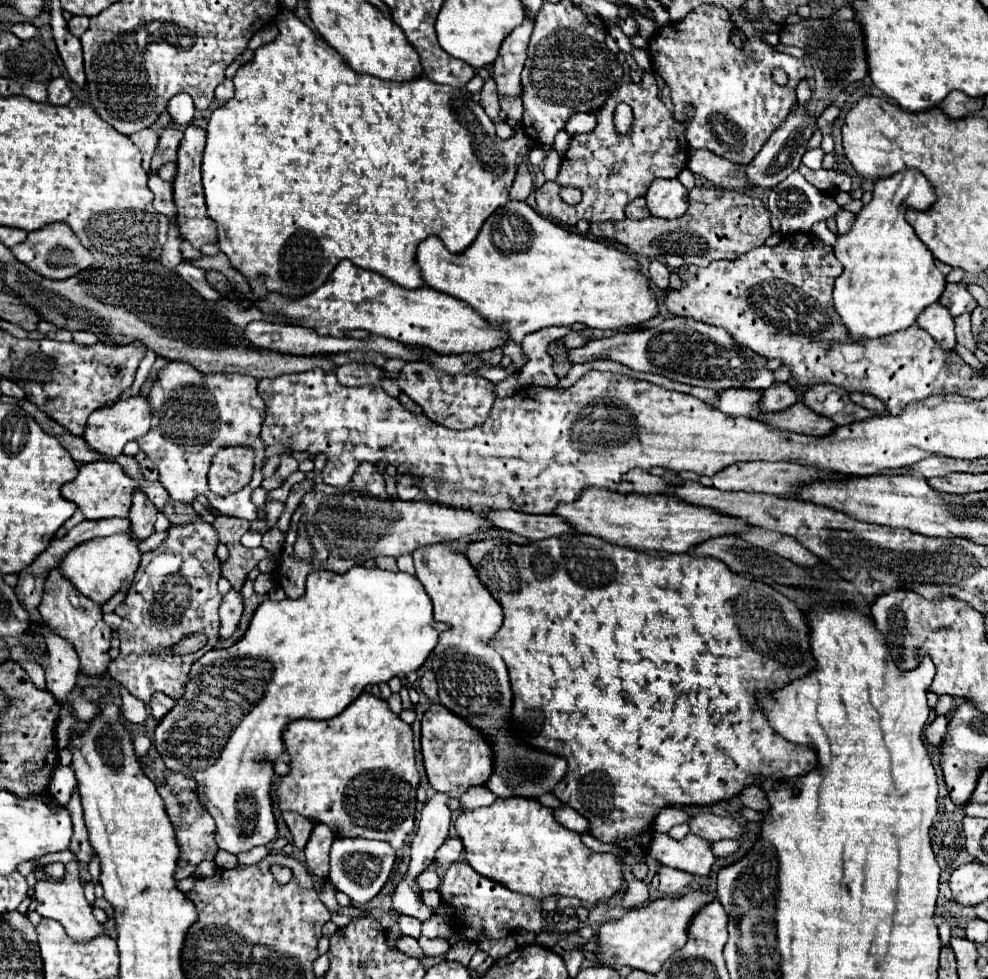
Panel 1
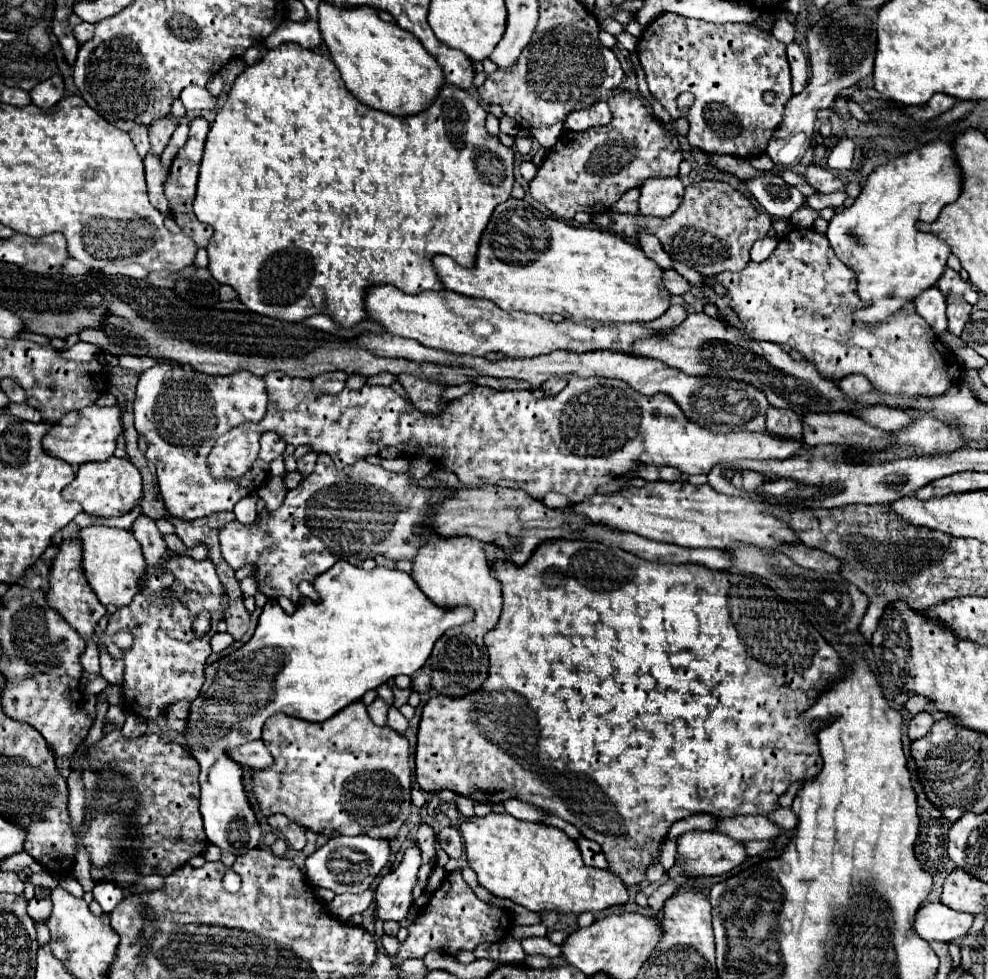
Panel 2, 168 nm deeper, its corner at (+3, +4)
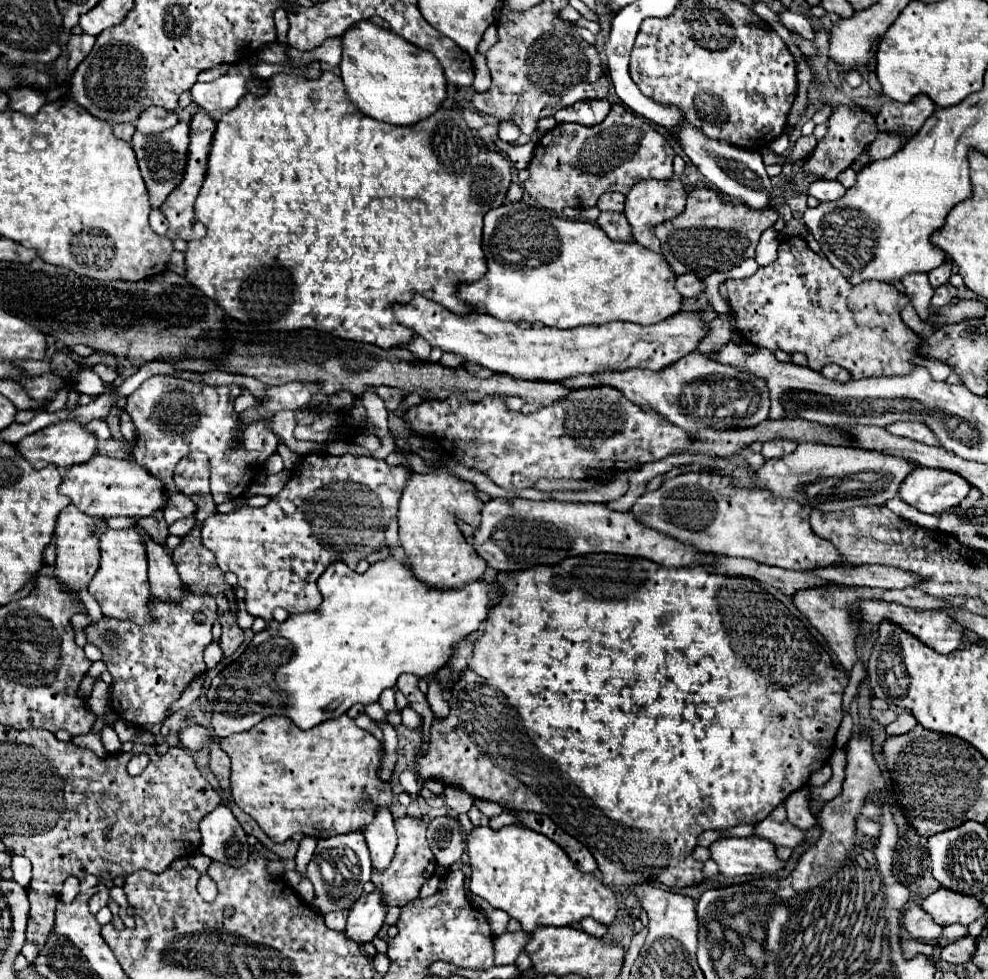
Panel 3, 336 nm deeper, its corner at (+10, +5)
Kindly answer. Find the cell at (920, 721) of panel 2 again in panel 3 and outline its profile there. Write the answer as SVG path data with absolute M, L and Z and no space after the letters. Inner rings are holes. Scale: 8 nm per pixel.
M905 711L905 713L899 713L897 719L885 727L885 731L887 735L903 735L903 733L909 733L915 725L917 725L917 719L909 711Z

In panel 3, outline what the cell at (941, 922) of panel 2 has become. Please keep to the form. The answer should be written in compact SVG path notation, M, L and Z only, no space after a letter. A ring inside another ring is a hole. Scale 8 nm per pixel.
M913 905L903 913L901 925L911 937L921 941L935 941L943 931L941 925L933 925L933 921L929 921L929 913L925 913L919 905Z

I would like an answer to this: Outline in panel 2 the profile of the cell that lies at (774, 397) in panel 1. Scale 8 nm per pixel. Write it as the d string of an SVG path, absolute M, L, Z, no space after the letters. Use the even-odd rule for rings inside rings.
M768 406L768 410L766 410L766 430L776 436L802 438L800 416L792 410L776 408L776 406Z

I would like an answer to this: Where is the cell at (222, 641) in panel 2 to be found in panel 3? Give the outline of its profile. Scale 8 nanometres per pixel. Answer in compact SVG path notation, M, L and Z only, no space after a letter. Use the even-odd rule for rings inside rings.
M215 641L215 643L211 643L211 645L205 649L205 665L207 665L207 669L213 669L221 659L223 659L221 647L219 647L219 641Z

